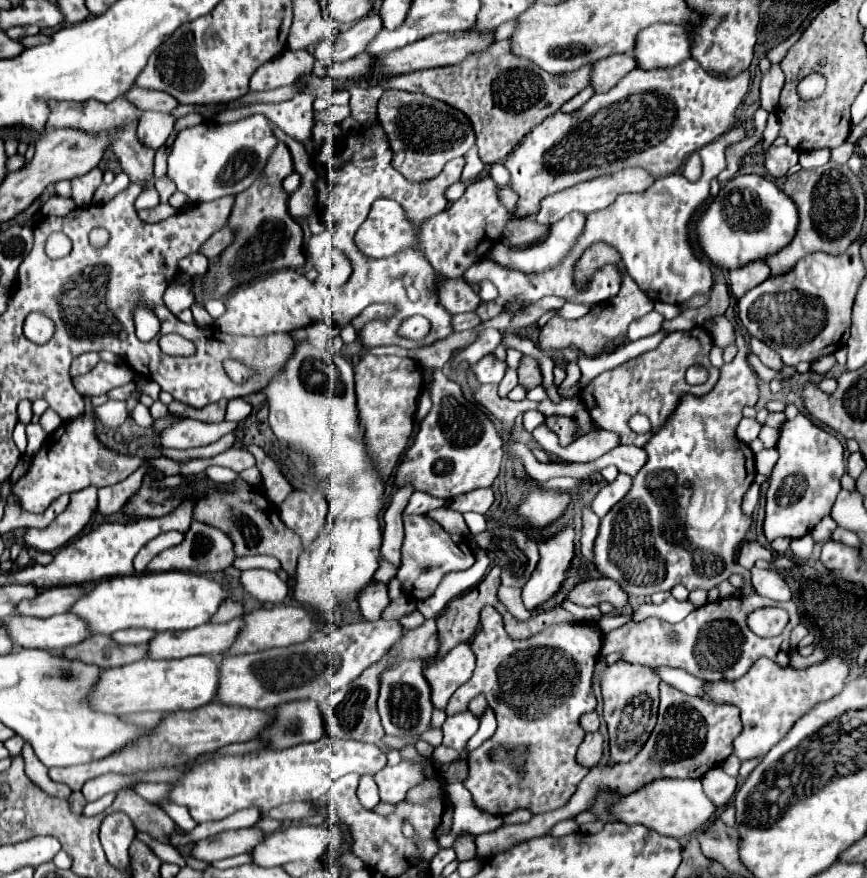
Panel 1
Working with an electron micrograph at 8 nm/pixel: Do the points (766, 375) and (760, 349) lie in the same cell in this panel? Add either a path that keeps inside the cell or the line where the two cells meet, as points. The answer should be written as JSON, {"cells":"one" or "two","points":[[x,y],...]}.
{"cells":"two","points":[[751,350],[756,355],[756,358],[759,358],[767,367],[770,367],[772,370],[778,372]]}

